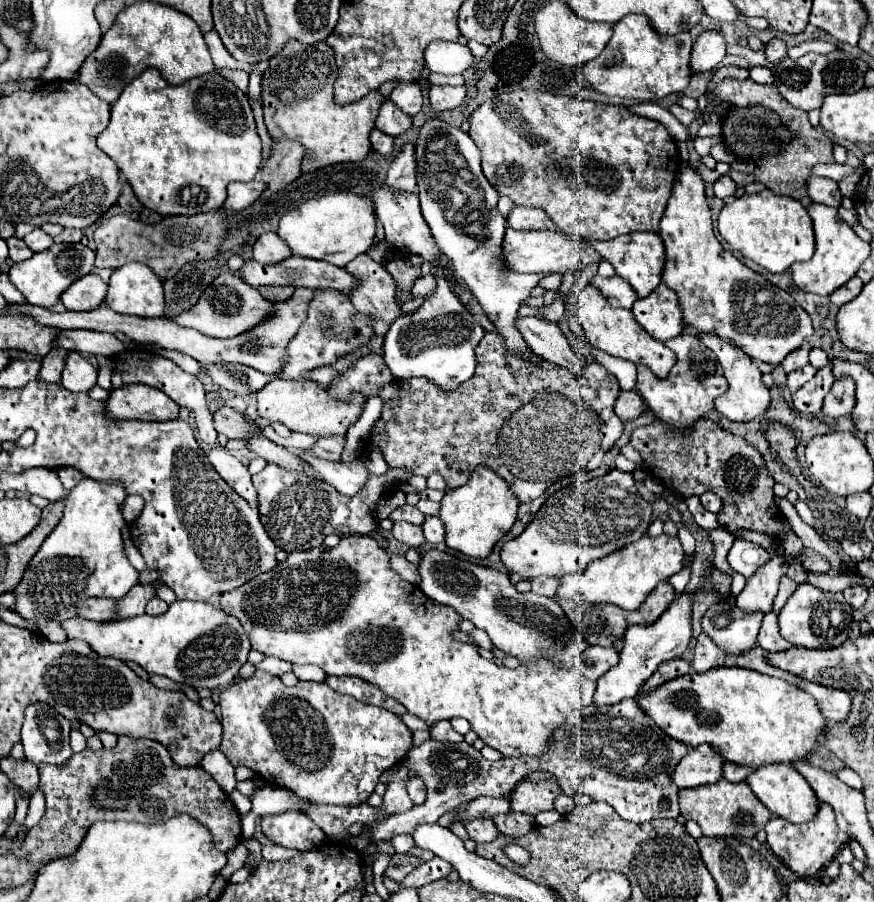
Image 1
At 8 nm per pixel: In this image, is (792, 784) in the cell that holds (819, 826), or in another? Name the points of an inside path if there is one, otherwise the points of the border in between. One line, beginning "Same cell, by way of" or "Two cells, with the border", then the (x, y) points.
Two cells, with the border (773, 816), (787, 819), (795, 824), (804, 824), (816, 816), (819, 802)

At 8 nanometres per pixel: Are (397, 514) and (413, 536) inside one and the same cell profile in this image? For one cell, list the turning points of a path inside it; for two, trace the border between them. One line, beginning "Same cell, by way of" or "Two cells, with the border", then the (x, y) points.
Two cells, with the border (394, 522), (404, 520), (408, 521), (408, 523), (413, 523), (414, 525), (422, 526)

